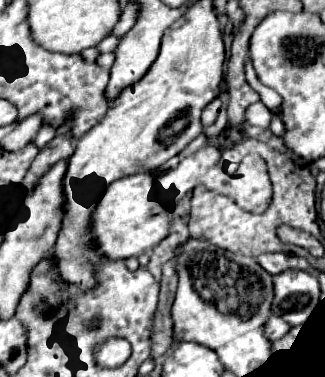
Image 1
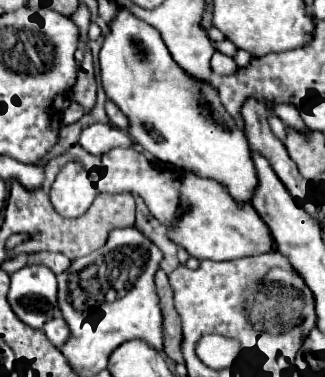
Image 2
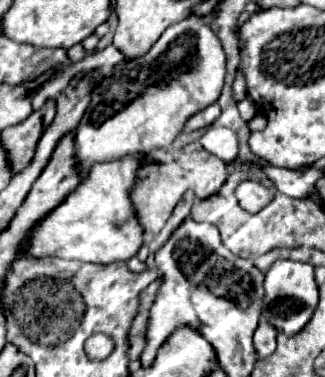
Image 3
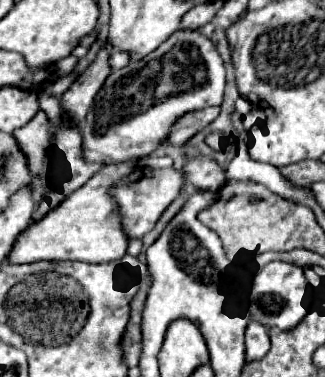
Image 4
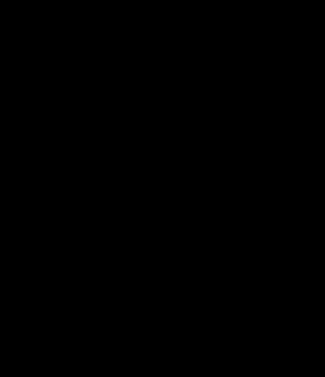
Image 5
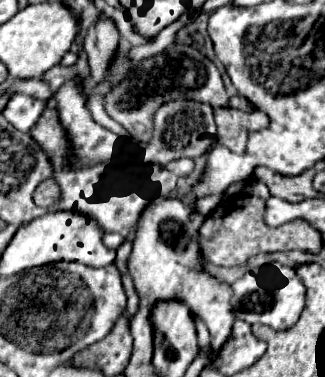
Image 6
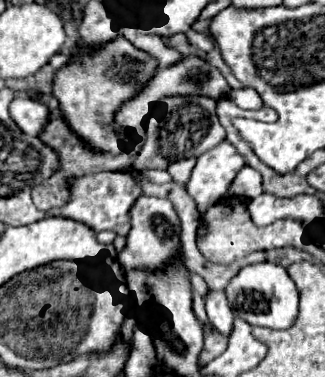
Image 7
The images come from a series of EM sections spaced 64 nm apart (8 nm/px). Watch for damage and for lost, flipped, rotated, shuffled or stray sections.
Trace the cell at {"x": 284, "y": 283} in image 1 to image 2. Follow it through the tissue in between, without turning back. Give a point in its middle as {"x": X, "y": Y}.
{"x": 32, "y": 297}

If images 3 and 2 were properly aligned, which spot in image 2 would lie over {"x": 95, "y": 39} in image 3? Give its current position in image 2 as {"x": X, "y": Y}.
{"x": 232, "y": 47}

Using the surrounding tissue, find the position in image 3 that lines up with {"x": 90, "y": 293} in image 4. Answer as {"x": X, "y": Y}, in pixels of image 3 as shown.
{"x": 89, "y": 293}

